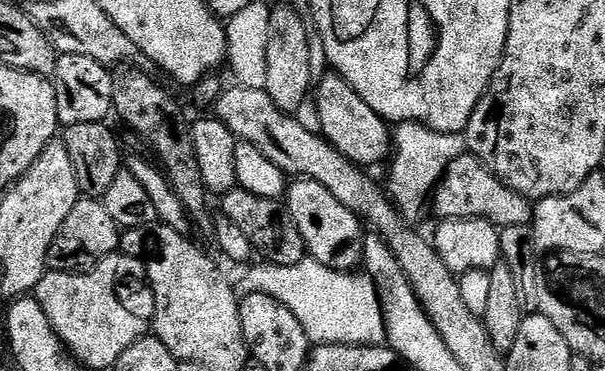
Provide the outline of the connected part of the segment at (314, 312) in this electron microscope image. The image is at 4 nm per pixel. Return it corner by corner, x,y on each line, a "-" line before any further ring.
309,256
295,266
266,264
263,267
257,293
272,296
292,308
311,343
323,346
377,346
385,343
386,329
380,300
374,282
365,273
333,270

